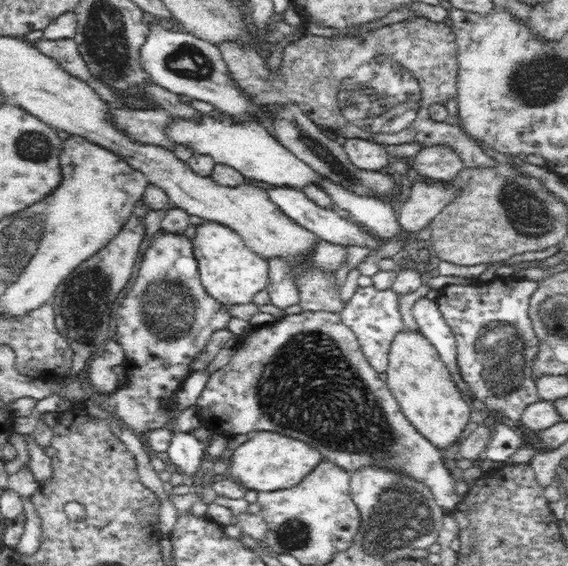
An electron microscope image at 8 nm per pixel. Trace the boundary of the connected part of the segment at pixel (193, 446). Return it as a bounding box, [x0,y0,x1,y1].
[168,432,207,481]

